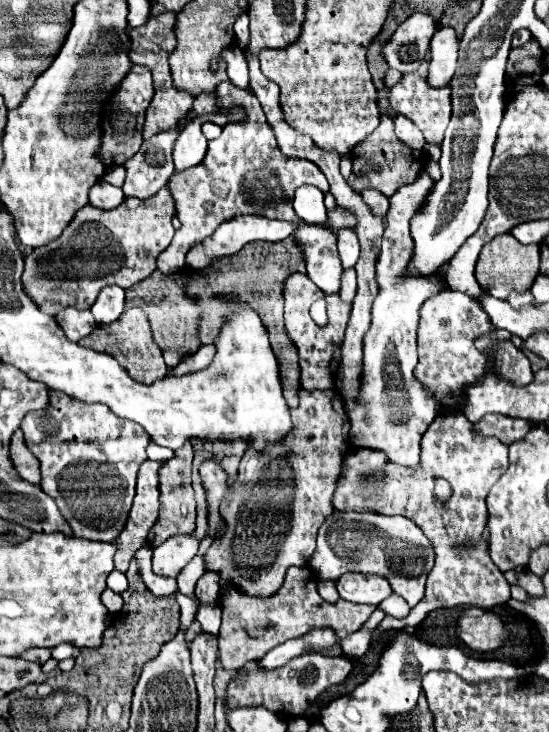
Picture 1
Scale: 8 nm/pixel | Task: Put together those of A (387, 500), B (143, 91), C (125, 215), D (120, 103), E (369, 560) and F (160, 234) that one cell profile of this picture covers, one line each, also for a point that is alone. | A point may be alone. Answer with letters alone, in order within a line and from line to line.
A
B D
C F
E

